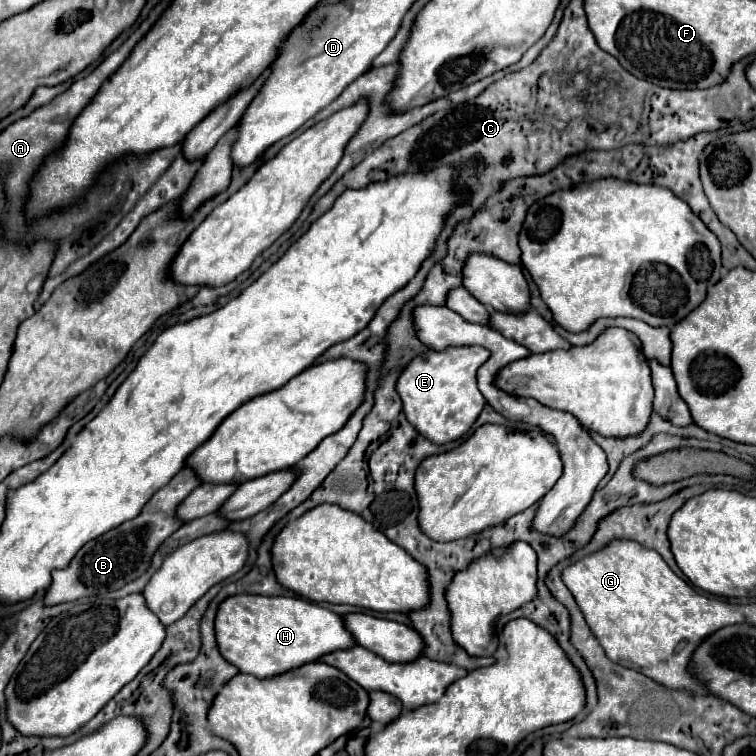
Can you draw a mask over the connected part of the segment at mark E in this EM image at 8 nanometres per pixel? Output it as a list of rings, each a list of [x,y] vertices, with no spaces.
[[[453,346],[441,352],[429,350],[425,356],[413,358],[397,378],[397,394],[403,400],[407,420],[431,442],[445,444],[461,438],[485,406],[485,398],[477,388],[475,372],[489,358],[489,350],[481,346]]]

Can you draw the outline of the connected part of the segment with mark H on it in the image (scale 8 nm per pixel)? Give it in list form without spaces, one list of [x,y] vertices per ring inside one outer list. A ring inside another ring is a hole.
[[[237,594],[219,604],[215,616],[215,642],[219,654],[223,654],[227,662],[239,672],[257,678],[283,674],[291,668],[315,662],[323,654],[355,644],[339,614],[301,598],[261,594]]]

